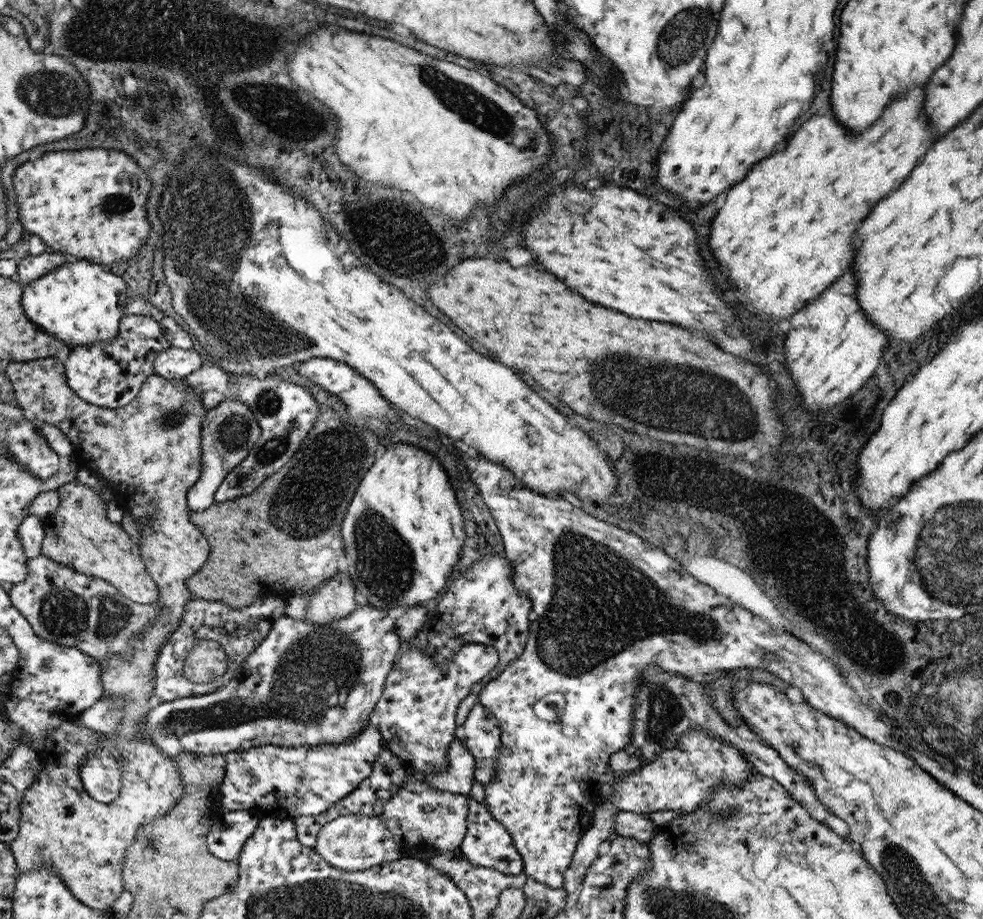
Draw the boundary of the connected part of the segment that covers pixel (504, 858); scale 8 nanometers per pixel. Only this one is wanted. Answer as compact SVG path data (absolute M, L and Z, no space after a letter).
M466 796L466 802L468 806L465 817L466 833L458 846L460 855L464 856L471 866L496 869L497 872L511 876L523 873L523 863L513 846L509 833L500 822L495 821L489 814L485 802L477 803L469 796Z

